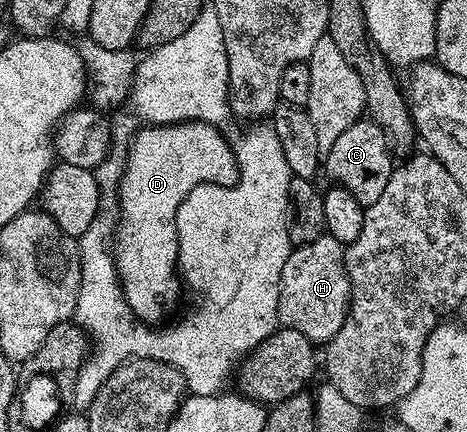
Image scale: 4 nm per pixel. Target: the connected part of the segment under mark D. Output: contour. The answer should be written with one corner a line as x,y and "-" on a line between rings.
172,120
169,126
156,126
160,124
148,124
145,130
140,130
136,134
136,139
132,142
132,147
127,147
124,160
124,172
120,175
120,221
116,227
116,237
114,239
114,257
116,259
116,274
120,277
120,287
126,296
126,304
141,322
156,324
160,317
171,308
176,302
176,297
182,291
182,278
178,273
178,263
180,260
180,245
176,239
176,213
178,208
187,198
187,194
199,185
212,183
215,186
235,186
236,184
236,152
231,141
227,142
214,127
208,122
180,122
184,120

